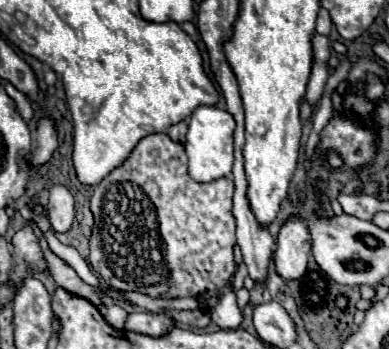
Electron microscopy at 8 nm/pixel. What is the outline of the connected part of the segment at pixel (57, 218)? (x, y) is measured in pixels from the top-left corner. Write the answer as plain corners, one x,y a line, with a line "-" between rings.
64,185
50,187
50,203
48,203
50,223
56,231
68,231
74,219
74,199
72,193

